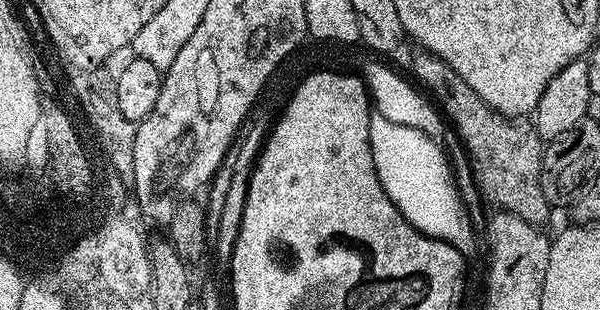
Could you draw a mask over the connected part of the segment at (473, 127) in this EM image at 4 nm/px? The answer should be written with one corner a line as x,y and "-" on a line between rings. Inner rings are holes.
418,51
414,57
414,77
413,80
427,94
432,95
433,100
440,106
445,120
451,126
454,124
454,129
458,132
463,147
466,148
466,157
470,160
470,173
474,176
479,191
501,212
511,213
528,223
541,226
542,220
552,212
552,206
546,201
541,190
540,173
544,141
539,137
533,124
526,119
505,117
497,109
488,107
488,103
484,103
484,99
480,99
480,95
476,95
476,91
472,91
472,87
468,87
468,83
464,83
460,75
456,75
456,71
452,71
452,67
448,67
444,59
440,59
434,53

